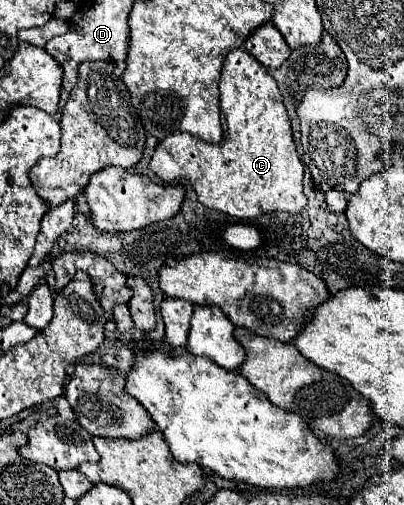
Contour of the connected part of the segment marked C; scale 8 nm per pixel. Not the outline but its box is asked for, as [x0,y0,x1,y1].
[149,48,307,218]

